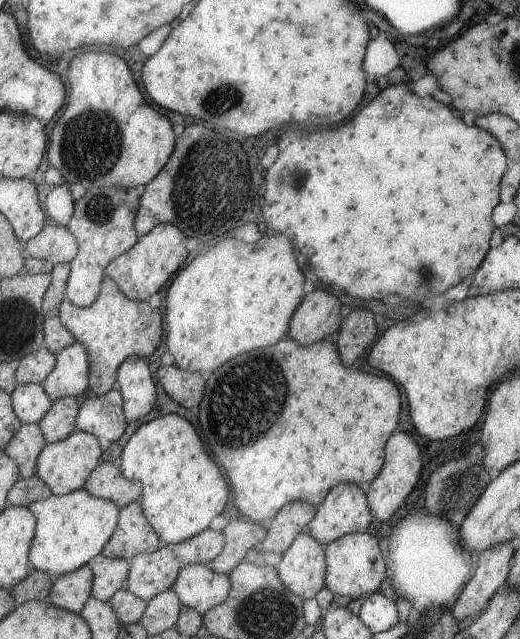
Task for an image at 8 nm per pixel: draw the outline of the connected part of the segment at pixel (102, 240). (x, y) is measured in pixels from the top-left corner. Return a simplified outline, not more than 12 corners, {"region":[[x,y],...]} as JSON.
{"region":[[144,186],[93,187],[65,226],[78,244],[64,294],[93,304],[105,265],[137,242]]}

